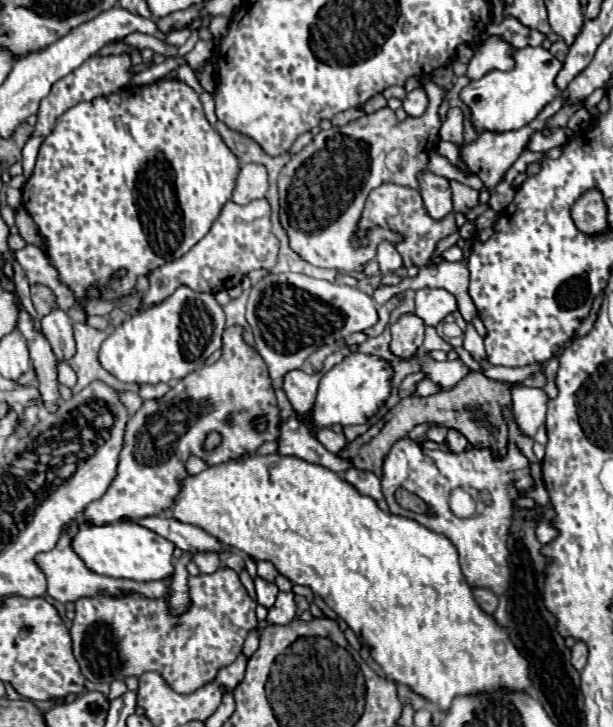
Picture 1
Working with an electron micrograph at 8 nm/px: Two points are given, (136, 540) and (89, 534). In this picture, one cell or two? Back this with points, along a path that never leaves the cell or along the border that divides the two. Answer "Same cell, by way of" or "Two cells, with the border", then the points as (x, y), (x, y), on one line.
Same cell, by way of (127, 542)

